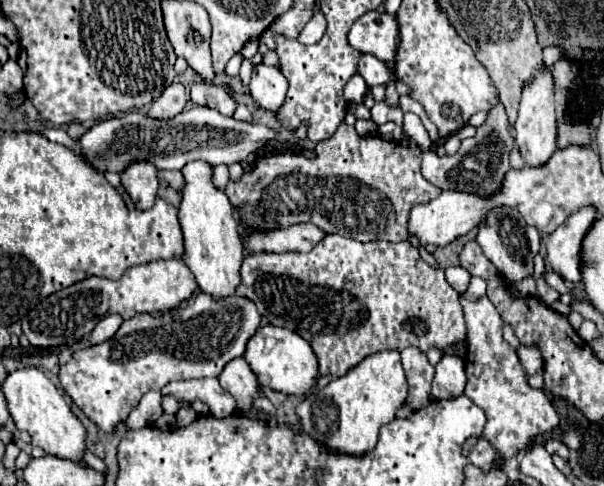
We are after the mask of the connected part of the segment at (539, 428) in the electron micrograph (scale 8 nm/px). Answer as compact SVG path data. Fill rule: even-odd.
M460 296L460 306L466 318L466 374L468 384L464 394L486 412L488 424L484 428L484 438L502 454L502 458L512 458L526 448L526 442L536 436L550 432L558 426L558 414L550 400L544 396L542 388L532 388L528 384L528 372L524 372L516 350L502 338L502 318L494 304L482 296L470 300Z

